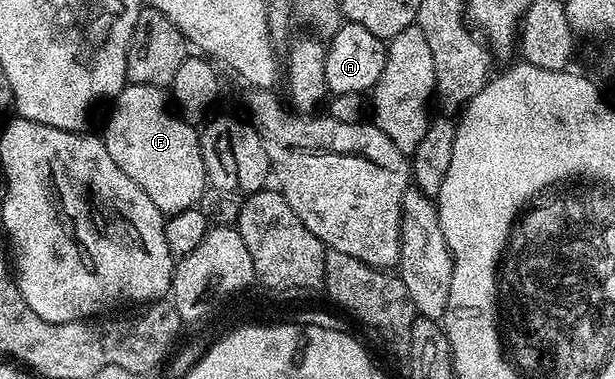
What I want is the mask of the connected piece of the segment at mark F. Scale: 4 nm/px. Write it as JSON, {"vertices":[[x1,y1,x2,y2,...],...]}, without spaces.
{"vertices":[[126,84,112,105,103,140,115,167,134,181,161,213,172,215,194,208,207,188,198,130,174,112,166,90,159,87]]}

